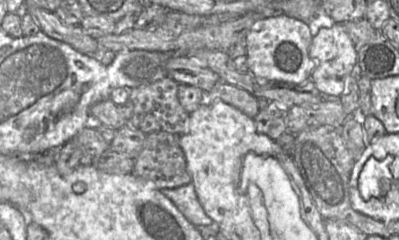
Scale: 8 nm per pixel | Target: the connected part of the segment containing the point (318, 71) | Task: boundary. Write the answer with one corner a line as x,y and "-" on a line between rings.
333,23
331,26
321,27
312,38
309,56
315,62
311,79
317,89
328,98
340,98
345,89
347,78
358,62
357,48
346,32
344,25

